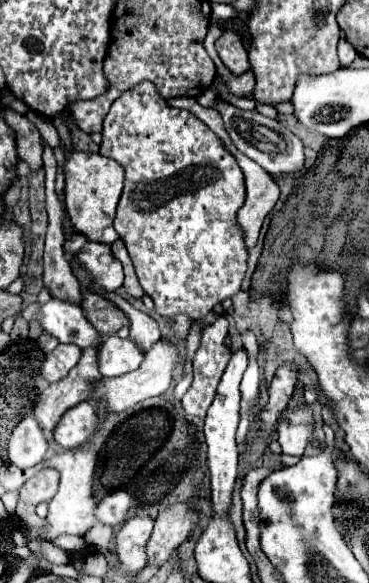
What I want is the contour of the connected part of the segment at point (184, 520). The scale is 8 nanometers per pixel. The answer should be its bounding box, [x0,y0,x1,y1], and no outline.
[147,502,199,564]

